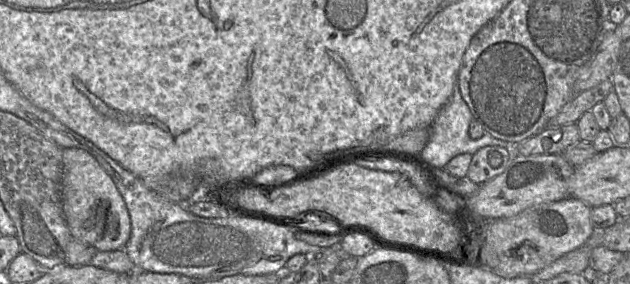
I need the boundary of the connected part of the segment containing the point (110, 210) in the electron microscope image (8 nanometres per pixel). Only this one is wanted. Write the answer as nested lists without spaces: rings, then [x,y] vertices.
[[[64,148],[61,197],[63,213],[73,240],[87,243],[99,252],[123,249],[131,234],[130,216],[124,199],[97,160],[80,148]]]

